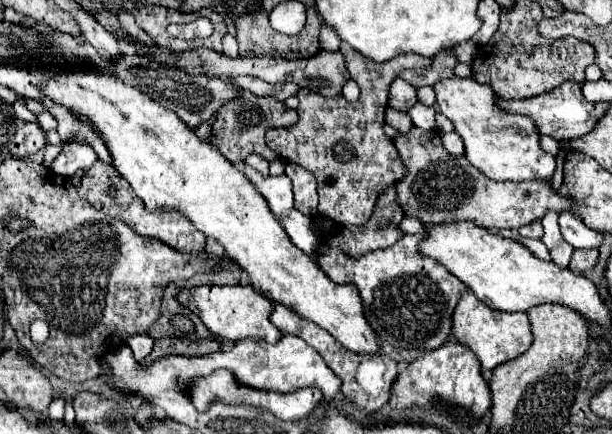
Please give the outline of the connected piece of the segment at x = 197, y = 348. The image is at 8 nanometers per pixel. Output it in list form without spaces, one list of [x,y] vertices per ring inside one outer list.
[[[160,339],[154,343],[152,353],[140,363],[140,367],[150,367],[156,359],[166,355],[208,355],[222,347],[214,339]]]

